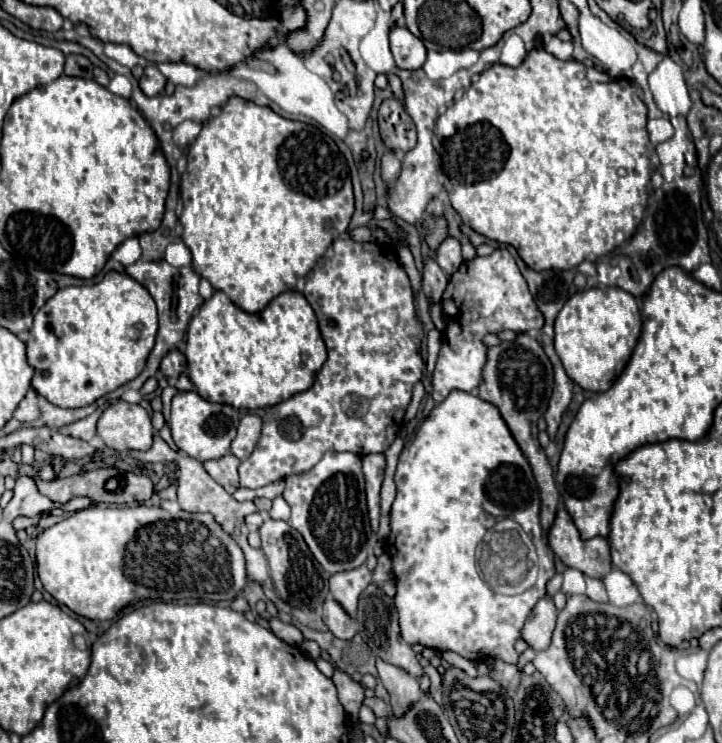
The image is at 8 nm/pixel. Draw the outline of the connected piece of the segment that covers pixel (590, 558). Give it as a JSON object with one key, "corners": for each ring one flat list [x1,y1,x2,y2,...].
{"corners":[[565,508,557,512,557,520,547,534,551,550,559,560,591,578,605,578,611,572,609,544,603,536,583,540]]}

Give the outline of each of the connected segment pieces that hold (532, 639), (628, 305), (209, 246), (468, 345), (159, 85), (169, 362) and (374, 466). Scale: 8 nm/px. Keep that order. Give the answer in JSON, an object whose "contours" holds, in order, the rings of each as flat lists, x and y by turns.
{"contours":[[[545,596,535,604,531,616,527,618,523,632,521,632,521,638,535,652,549,648,551,636,553,636,553,630,555,630,555,620,557,620,557,610,553,606,553,600]],[[597,286,573,294,555,320,555,352,567,376,583,390,605,392,623,372,641,332,637,300,621,290]],[[233,96,221,108,219,116,215,116,215,118,211,118,203,124,201,134,189,146,189,150,187,150,187,172,181,176,181,200,183,200,183,212,181,212,181,218,179,218,179,222,183,226,181,240,185,242,185,246,193,254,193,270,201,278,209,280,215,290,225,292,229,296,229,300,233,300,233,304,237,304,241,310,251,312,251,314,261,312,261,308,265,308,265,304,269,304,269,300,277,298,281,292,295,290,297,280,305,278,315,268,317,260,333,244,333,240,337,240,347,230,349,220,355,212,351,176,349,176,345,156,339,152,337,144,327,134,323,134,323,138,321,138,319,130,309,128,303,122,287,120,287,118,275,114,271,108,257,106,257,104,243,100,243,98,237,98,237,96]],[[495,250,491,256,477,256,463,264,449,280,443,308,447,314,447,328,443,332,443,346,433,372,435,402,445,400,451,390,471,392,479,386,485,364,483,334,499,330,529,332,539,330,543,324,543,316,529,294,527,282,515,264,515,258,507,250]],[[149,64,145,68,143,78,139,80,139,86,145,92,145,96,159,96,165,90,165,82,167,80,165,80,165,76,161,76,161,72,157,70,157,66]],[[177,348,171,350,171,352,161,360,161,372,163,372,163,376,167,376,167,378,177,380,177,378,185,372,185,368,187,368,187,360,185,360,185,356,183,356]],[[367,454,363,456,363,474,367,480,367,506,373,530,379,526,379,492,385,474,385,454]]]}

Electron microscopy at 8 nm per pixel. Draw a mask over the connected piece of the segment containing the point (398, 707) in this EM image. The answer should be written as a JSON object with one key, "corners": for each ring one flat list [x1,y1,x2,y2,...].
{"corners":[[377,658,377,672,379,672,383,686,387,688,391,696,391,710,395,716,401,716,405,708,409,708,413,702,421,698,423,692,419,688,419,680,407,674,403,668]]}

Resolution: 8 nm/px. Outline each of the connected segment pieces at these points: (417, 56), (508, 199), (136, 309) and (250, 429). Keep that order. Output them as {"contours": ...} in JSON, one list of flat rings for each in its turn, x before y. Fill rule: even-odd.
{"contours":[[[393,24,389,30,389,42,391,52,395,58,395,64,405,70,419,70,425,64,427,50,421,42,421,38,413,36,407,28]],[[531,50,519,68,509,68,509,66,503,66,503,64,493,64,493,66,489,66,485,72,481,72,479,82,473,82,473,84,469,86,469,90,463,94,463,98,457,100,457,102,453,102,453,106,447,108,447,110,439,116,437,126,435,126,435,142,437,142,439,156,441,156,441,170,443,170,443,174,445,174,443,188,447,190,449,200,451,200,451,206,459,212,463,224,471,226,477,234,483,234,483,236,489,238,489,240,495,240,495,242,501,242,501,244,511,244,511,246,519,252,519,256,525,260,525,264,527,264,531,270,535,270,535,272,543,272,543,270,551,270,551,268,553,268,553,270,571,270,571,268,577,268,583,260,597,262,601,256,607,256,613,248,617,248,623,240,631,238,631,234,635,232,637,224,643,220,643,210,645,210,645,206,647,206,649,198,648,186,651,180,649,153,655,152,654,147,650,143,649,136,647,136,645,124,647,124,647,106,645,106,645,104,641,102,641,98,637,96,637,88,635,88,635,84,633,84,631,80,627,80,627,78,611,78,611,76,599,72,597,68,587,68,585,64,581,64,581,62,577,62,577,60,569,60,569,62,559,60,559,58,555,58,553,54,549,54,549,52,545,52,545,50],[619,166,627,170,627,176,625,176,625,178,619,178,619,176,617,176]],[[109,272,99,284,93,286,67,286,61,288,37,312,31,336,27,340,27,362,35,370,33,388,39,396,47,398,59,408,83,408,97,398,131,382,145,368,145,360,155,344,157,334,157,308,151,294,121,272]],[[245,414,237,428,237,436,231,442,231,454,239,460,249,458,261,436,261,418,257,414]]]}

